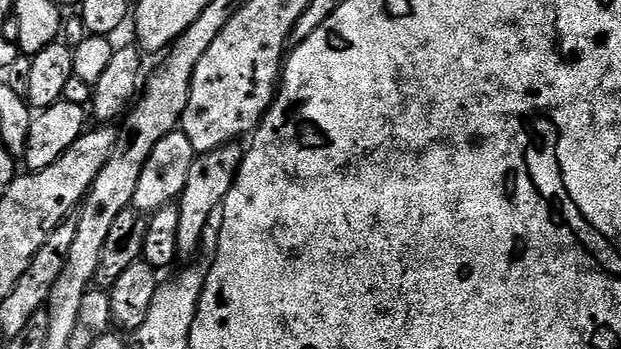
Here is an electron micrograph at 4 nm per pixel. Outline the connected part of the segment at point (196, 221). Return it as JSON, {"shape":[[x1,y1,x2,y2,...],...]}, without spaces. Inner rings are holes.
{"shape":[[239,142,227,143,213,151,197,154,194,165,190,165,190,177,186,177,186,189,178,200,180,212,178,213,178,249,181,260,191,260,197,250,201,250,204,242,204,230,208,228,210,213,222,206,226,193,236,180,238,169,244,160,245,148]]}

